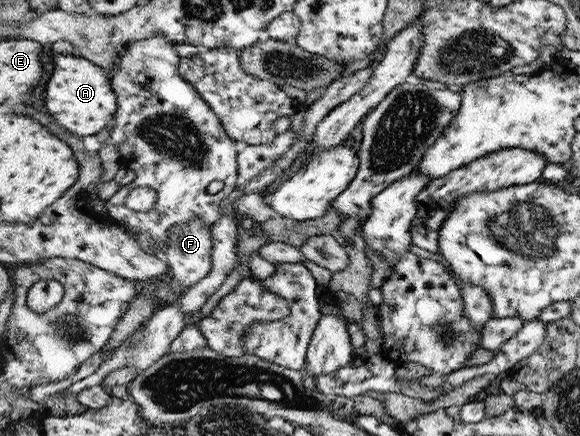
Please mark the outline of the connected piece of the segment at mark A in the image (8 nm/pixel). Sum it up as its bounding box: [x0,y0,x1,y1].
[47,54,119,137]

